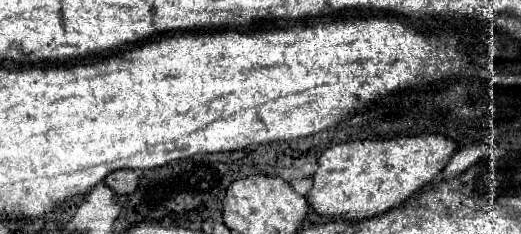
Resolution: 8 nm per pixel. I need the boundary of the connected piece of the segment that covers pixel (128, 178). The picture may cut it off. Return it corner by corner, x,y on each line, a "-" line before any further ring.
116,170
116,172
108,174
106,182
120,196
132,194
136,190
136,186
138,186
138,172
136,170

